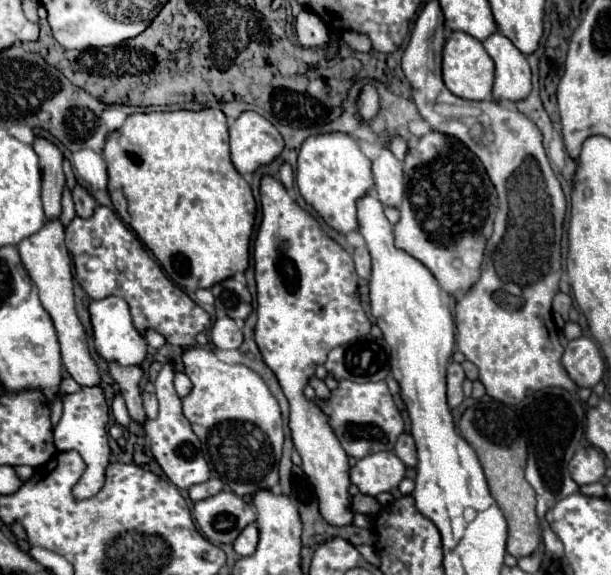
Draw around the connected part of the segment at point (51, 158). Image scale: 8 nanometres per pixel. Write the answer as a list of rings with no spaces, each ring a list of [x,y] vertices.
[[[36,137],[32,143],[34,151],[40,157],[42,167],[42,203],[48,219],[60,217],[60,195],[64,189],[64,173],[62,173],[62,151],[46,141],[44,137]]]

